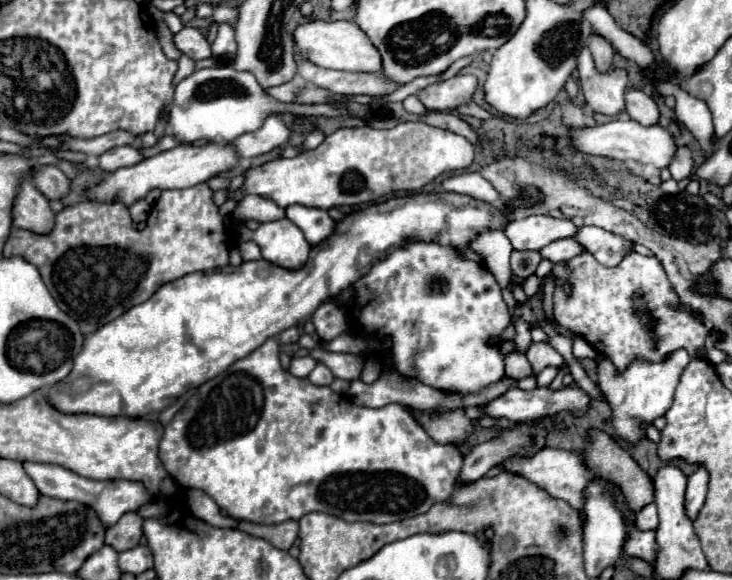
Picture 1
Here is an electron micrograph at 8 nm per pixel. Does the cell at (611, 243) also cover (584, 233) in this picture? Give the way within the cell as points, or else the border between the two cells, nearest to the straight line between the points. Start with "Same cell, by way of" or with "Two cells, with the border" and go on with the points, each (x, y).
Same cell, by way of (598, 236)

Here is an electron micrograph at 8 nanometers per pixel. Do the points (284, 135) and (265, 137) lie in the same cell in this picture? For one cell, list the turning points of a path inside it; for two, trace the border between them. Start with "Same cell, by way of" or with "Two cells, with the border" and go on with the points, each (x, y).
Same cell, by way of (274, 133)

